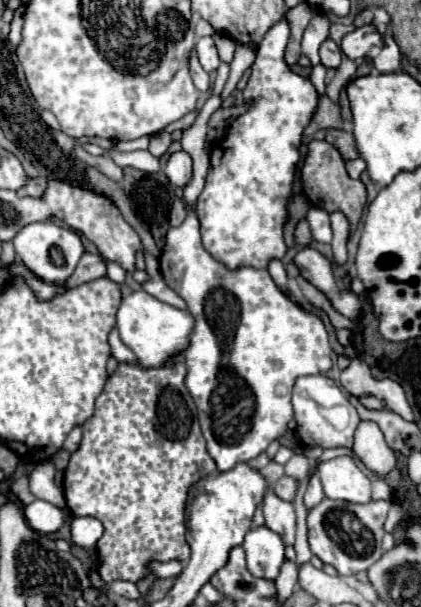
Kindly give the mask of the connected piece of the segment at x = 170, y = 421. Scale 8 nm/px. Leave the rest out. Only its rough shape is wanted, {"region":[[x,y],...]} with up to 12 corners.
{"region":[[183,356],[119,364],[65,468],[105,582],[189,560],[217,466]]}

